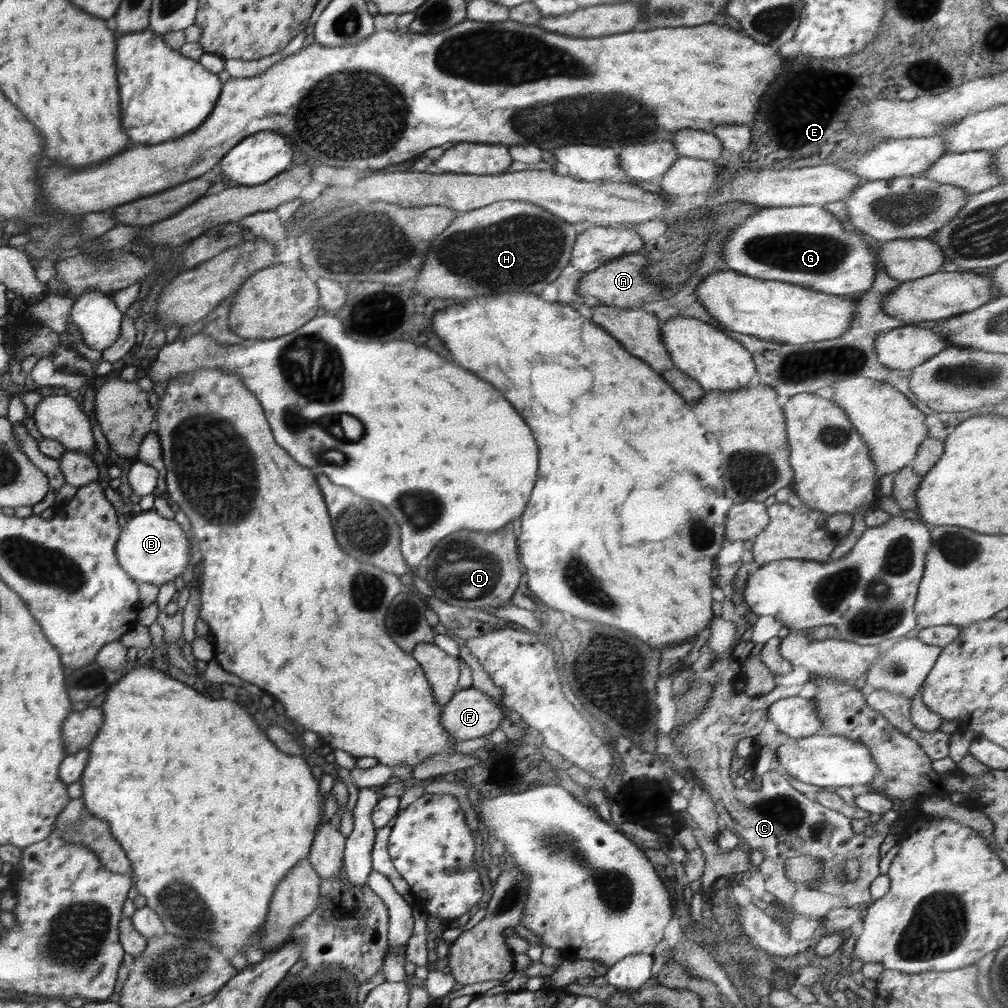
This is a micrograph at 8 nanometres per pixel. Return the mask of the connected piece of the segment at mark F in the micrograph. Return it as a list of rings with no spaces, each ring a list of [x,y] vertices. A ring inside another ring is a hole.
[[[474,687],[456,691],[451,700],[441,709],[441,712],[440,724],[456,741],[489,736],[493,730],[500,727],[502,717],[508,715],[505,708],[494,704],[490,696]]]

